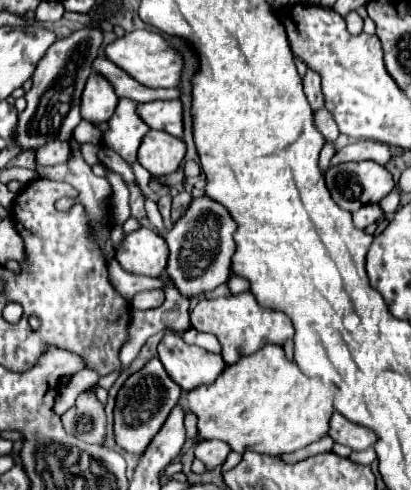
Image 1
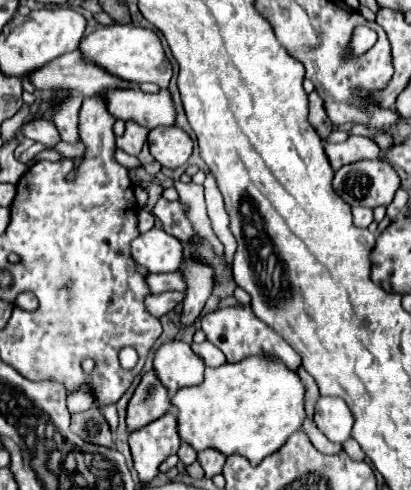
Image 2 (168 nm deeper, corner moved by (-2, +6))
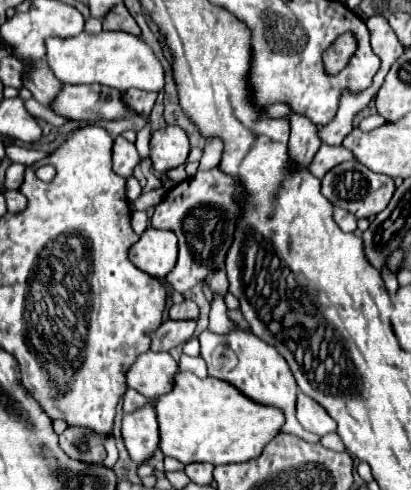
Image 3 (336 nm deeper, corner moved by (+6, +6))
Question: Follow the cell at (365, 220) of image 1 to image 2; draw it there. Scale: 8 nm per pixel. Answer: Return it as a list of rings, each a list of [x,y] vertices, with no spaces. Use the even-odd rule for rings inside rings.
[[[352,207],[352,215],[354,215],[354,225],[358,227],[368,227],[374,221],[372,209],[368,207]]]

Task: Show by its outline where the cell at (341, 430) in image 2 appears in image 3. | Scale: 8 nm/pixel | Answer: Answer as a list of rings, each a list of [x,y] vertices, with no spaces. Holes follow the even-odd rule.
[[[298,393],[296,417],[306,431],[312,431],[320,437],[336,431],[336,421],[332,421],[332,417],[328,417],[328,413],[324,413],[324,409],[320,409],[320,405],[316,405],[316,401],[304,393]]]

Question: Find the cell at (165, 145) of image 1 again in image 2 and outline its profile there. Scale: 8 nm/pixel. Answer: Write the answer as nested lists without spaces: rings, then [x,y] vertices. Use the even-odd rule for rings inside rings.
[[[156,127],[148,135],[148,145],[152,157],[168,169],[176,169],[186,165],[192,153],[192,139],[180,127]]]

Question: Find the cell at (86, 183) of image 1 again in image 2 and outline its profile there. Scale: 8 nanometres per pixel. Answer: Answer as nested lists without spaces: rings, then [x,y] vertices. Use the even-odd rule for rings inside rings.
[[[72,95],[68,101],[62,101],[62,105],[54,113],[54,123],[62,135],[62,141],[66,143],[78,143],[78,109],[82,105],[82,95]]]

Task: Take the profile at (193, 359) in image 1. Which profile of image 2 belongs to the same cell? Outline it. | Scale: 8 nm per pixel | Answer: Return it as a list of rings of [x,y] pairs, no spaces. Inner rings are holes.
[[[168,341],[160,345],[154,357],[154,369],[170,393],[204,381],[204,359],[196,355],[186,341]]]

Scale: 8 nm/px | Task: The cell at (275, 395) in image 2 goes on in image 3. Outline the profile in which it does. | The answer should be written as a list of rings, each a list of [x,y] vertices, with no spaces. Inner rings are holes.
[[[178,371],[172,389],[156,399],[156,419],[160,429],[160,451],[180,463],[244,463],[256,459],[264,445],[280,433],[284,415],[280,409],[252,405],[238,389],[214,377],[198,379],[188,371]]]

